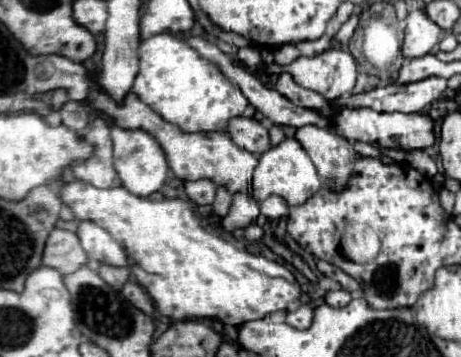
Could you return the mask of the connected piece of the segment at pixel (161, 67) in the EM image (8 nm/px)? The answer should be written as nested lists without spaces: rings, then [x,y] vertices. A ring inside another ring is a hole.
[[[155,34],[141,42],[139,48],[139,72],[137,80],[131,88],[145,104],[149,104],[157,114],[161,114],[167,122],[179,126],[183,132],[209,132],[209,130],[225,130],[229,118],[241,116],[245,106],[249,104],[247,98],[241,94],[237,84],[233,84],[219,68],[217,64],[205,60],[199,56],[195,48],[189,48],[189,44],[177,36],[177,34]]]

